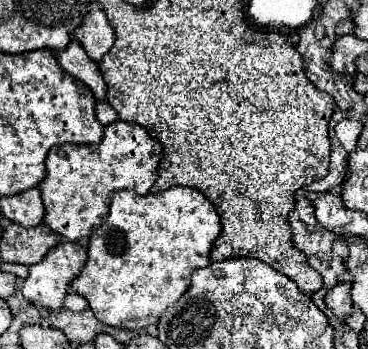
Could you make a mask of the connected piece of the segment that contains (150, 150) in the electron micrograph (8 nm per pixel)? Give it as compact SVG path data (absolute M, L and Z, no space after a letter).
M114 121L104 127L104 139L98 145L54 145L46 157L46 177L38 185L44 201L44 225L56 231L66 241L78 241L98 229L108 215L108 195L118 189L132 189L148 193L156 181L156 169L162 159L162 147L152 139L144 127L128 121Z

